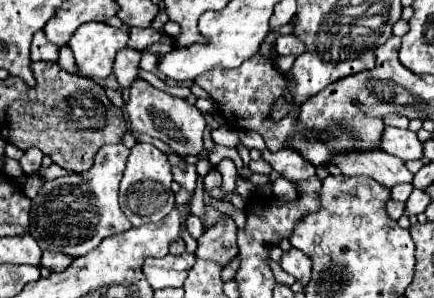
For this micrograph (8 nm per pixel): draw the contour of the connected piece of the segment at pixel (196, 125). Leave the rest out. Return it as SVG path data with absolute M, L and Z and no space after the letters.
M135 79L129 91L129 101L125 105L131 129L137 133L147 133L151 137L167 143L179 157L199 155L203 151L203 135L205 135L205 117L195 105L189 105L181 97L173 97L161 89L155 89L143 79Z

